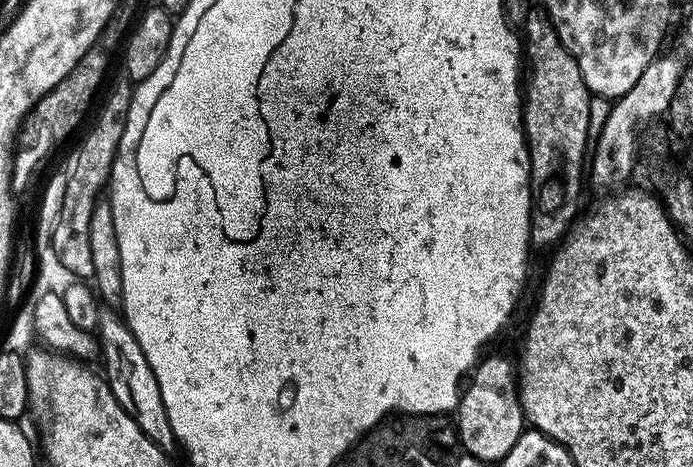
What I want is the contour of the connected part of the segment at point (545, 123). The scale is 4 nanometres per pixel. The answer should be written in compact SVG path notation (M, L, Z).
M529 11L522 27L522 52L526 57L526 87L522 92L524 141L530 154L533 203L530 230L535 247L551 249L568 235L581 211L580 179L586 176L594 96L583 81L578 62L559 40L547 12Z

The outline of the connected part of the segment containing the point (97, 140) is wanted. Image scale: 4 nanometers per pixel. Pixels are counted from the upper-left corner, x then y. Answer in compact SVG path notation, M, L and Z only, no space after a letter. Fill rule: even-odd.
M123 83L105 98L96 125L89 130L88 137L65 158L64 165L60 168L58 203L61 210L58 226L54 226L52 244L59 261L75 278L92 278L94 274L90 254L90 220L97 201L105 191L108 175L112 173L118 142L122 142L122 130L126 130L126 114L130 110L133 85Z

